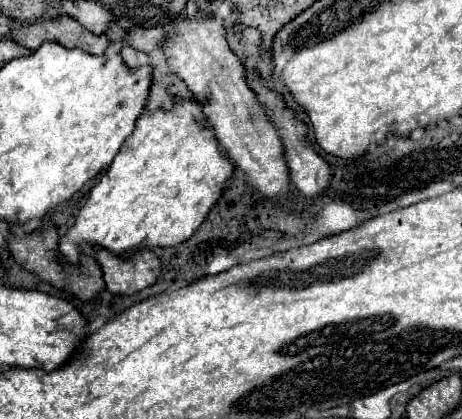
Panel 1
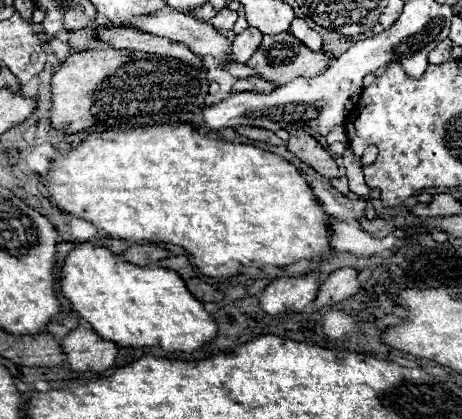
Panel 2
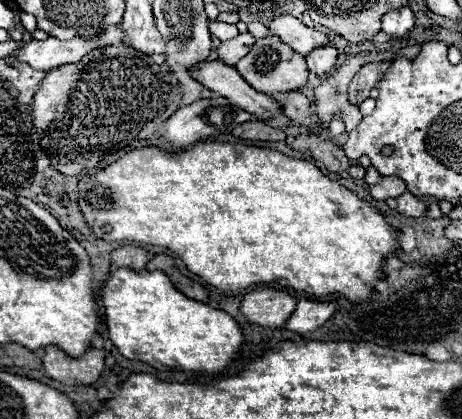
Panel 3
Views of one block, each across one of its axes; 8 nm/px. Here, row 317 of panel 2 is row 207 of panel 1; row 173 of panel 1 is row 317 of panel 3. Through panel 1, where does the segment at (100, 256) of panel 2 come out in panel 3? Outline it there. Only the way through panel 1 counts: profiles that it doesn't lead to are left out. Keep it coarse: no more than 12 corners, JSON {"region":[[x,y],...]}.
{"region":[[116,268],[102,288],[124,358],[216,374],[244,334],[164,272]]}

